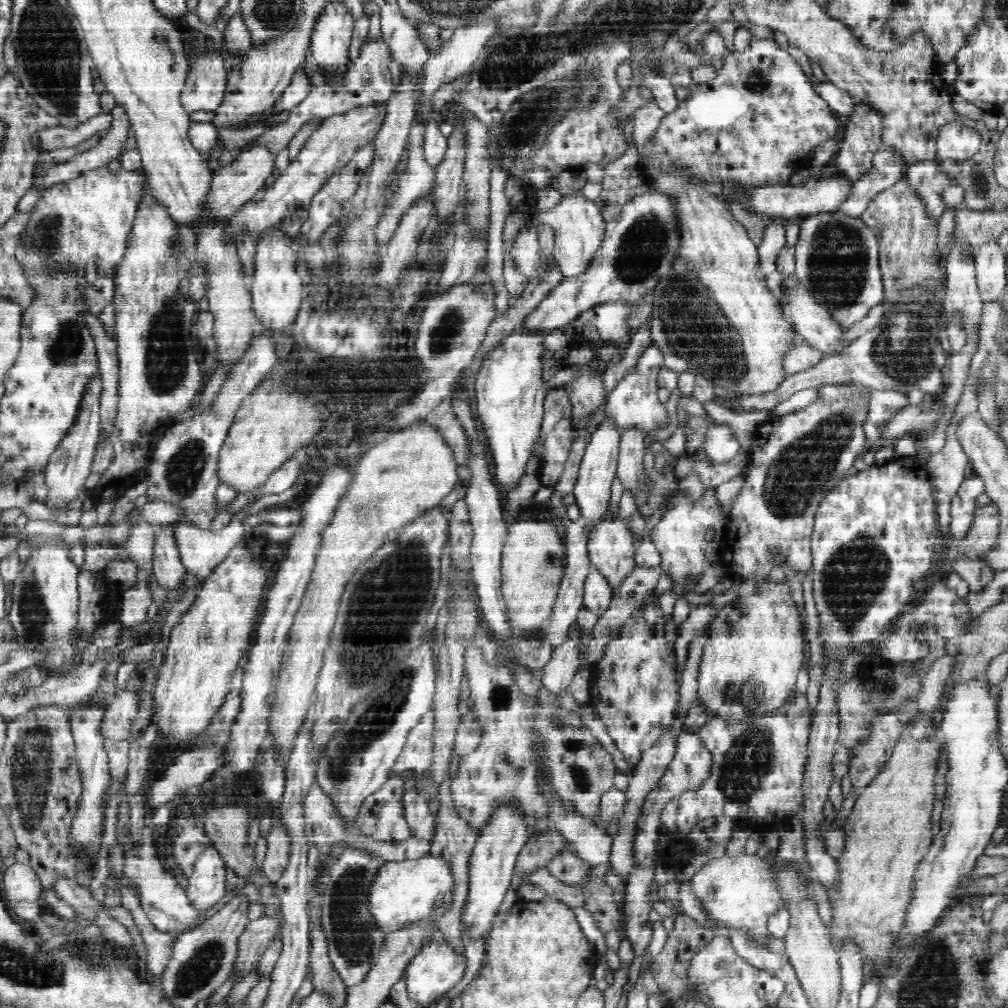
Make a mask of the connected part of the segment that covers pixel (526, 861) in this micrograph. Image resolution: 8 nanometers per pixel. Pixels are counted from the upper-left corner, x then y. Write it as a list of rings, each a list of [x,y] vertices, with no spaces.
[[[550,829],[536,838],[530,836],[518,855],[510,888],[516,891],[530,871],[544,868],[557,852],[565,848],[567,848],[567,842],[554,830]]]

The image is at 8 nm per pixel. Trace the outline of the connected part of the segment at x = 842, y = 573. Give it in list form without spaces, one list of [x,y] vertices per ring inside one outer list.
[[[900,457],[893,458],[880,468],[872,466],[868,470],[859,471],[854,476],[846,477],[834,490],[830,490],[830,494],[826,496],[825,501],[817,510],[812,534],[812,588],[814,600],[816,600],[816,610],[818,610],[820,622],[822,622],[822,640],[826,644],[826,648],[842,648],[842,646],[850,646],[850,644],[868,644],[868,640],[874,640],[874,638],[888,634],[893,623],[915,601],[917,595],[914,592],[914,584],[930,570],[937,556],[939,545],[938,515],[935,496],[932,496],[933,479],[928,473],[926,464],[926,462],[918,462],[916,457]]]

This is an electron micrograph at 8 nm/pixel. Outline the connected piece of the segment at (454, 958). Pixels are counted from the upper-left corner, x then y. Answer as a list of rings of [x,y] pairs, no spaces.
[[[442,939],[432,940],[422,947],[405,970],[409,1000],[415,1005],[439,1001],[448,990],[453,989],[464,978],[467,968],[468,962],[465,956],[457,954],[450,944]]]

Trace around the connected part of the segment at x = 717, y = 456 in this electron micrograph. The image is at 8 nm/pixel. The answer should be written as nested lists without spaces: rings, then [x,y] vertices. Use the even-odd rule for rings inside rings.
[[[712,424],[704,440],[704,449],[710,461],[724,464],[740,453],[740,444],[730,427],[724,424]]]

